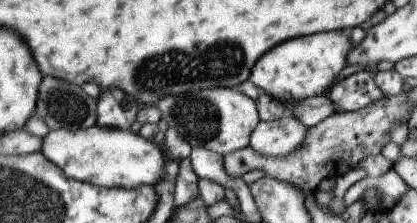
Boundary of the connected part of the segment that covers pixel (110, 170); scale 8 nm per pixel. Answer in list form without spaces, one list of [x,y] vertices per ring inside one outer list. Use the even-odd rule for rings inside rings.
[[[95,124],[89,129],[79,129],[76,132],[61,128],[50,130],[41,138],[41,153],[43,157],[57,164],[67,177],[77,181],[92,183],[102,188],[125,187],[135,189],[139,185],[149,185],[155,188],[157,179],[163,181],[167,156],[152,140],[143,139],[141,134],[130,130],[99,127]]]

